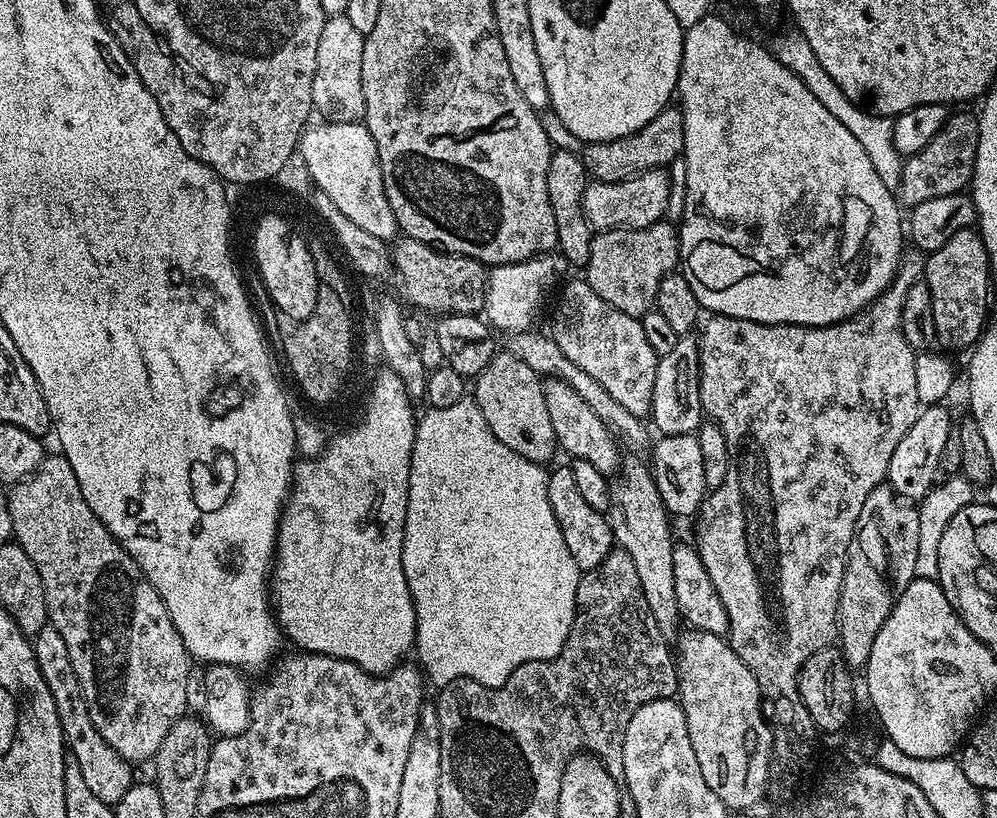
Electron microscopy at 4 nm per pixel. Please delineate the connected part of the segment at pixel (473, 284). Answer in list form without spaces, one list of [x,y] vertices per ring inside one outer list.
[[[407,238],[397,239],[394,246],[396,252],[394,248],[391,263],[394,265],[394,272],[400,275],[405,301],[408,299],[410,303],[417,304],[428,312],[436,312],[435,314],[476,314],[483,309],[489,269],[479,260],[458,256]]]

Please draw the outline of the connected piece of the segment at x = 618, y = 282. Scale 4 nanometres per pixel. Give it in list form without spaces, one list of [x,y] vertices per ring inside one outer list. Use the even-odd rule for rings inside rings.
[[[661,222],[645,228],[600,230],[592,237],[586,279],[598,298],[622,310],[622,314],[639,318],[645,312],[653,311],[662,278],[669,276],[679,262],[680,234],[675,223]]]

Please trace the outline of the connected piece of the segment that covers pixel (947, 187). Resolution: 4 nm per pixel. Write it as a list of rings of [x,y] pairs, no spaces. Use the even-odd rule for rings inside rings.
[[[956,110],[946,123],[913,156],[903,161],[898,200],[901,205],[911,206],[930,198],[942,198],[942,194],[964,192],[971,185],[974,162],[980,141],[980,122],[975,115]]]

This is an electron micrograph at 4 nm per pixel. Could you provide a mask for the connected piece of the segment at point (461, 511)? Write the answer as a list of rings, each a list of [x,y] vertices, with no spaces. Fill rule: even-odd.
[[[465,398],[454,402],[454,406],[428,408],[425,413],[425,416],[419,417],[416,425],[416,451],[408,487],[408,509],[402,546],[402,570],[406,574],[416,611],[414,656],[420,659],[418,664],[423,675],[429,681],[432,679],[436,686],[449,684],[458,678],[470,678],[474,682],[482,682],[482,686],[487,688],[501,688],[518,666],[535,660],[549,660],[562,650],[576,620],[576,595],[582,573],[566,546],[566,538],[562,538],[558,518],[554,518],[545,465],[530,462],[522,458],[522,454],[514,454],[510,446],[502,446],[502,442],[494,438],[494,430],[486,426],[486,418],[482,418],[482,410],[478,410],[475,399]]]

